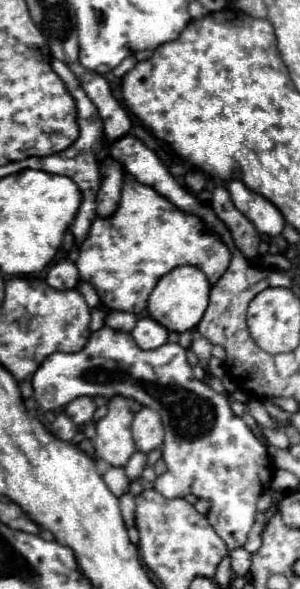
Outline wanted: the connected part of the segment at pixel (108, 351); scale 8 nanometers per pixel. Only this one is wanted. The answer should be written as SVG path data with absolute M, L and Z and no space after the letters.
M100 328L92 332L80 352L50 354L34 372L32 388L42 412L64 408L78 396L112 398L116 394L154 408L162 416L166 432L162 458L168 466L166 474L156 478L154 488L166 498L194 494L198 500L210 502L208 522L214 532L226 542L228 550L244 546L256 518L256 502L270 488L274 466L270 466L264 444L232 412L226 394L214 392L204 380L186 380L186 350L180 344L140 350L130 334Z

